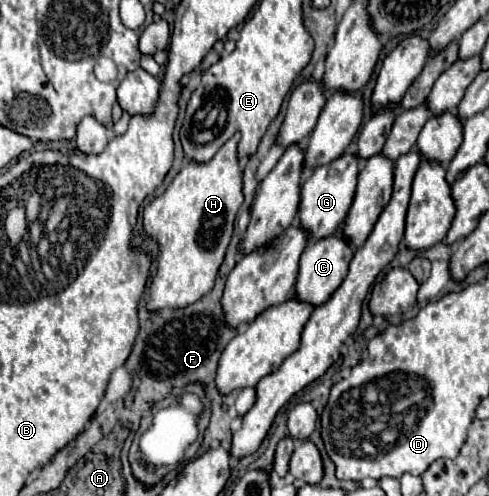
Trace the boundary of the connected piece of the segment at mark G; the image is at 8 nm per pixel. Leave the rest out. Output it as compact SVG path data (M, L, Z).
M345 151L339 159L323 165L323 167L315 167L311 177L305 179L305 183L301 187L299 221L311 233L311 237L327 237L343 225L343 221L351 209L353 197L355 197L359 167L361 167L361 159L353 151Z

